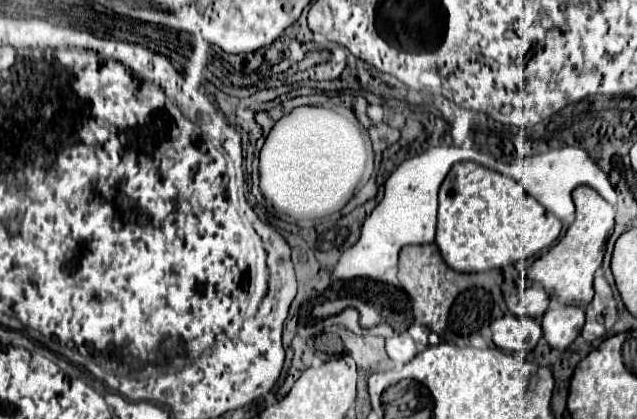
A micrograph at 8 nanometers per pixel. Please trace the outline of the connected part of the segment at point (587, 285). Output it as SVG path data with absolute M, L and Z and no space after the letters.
M586 185L576 187L572 199L576 205L576 221L568 227L566 235L554 247L550 247L542 257L538 257L530 265L528 279L542 283L548 297L562 305L586 307L594 295L594 271L602 265L606 241L614 231L614 207Z

